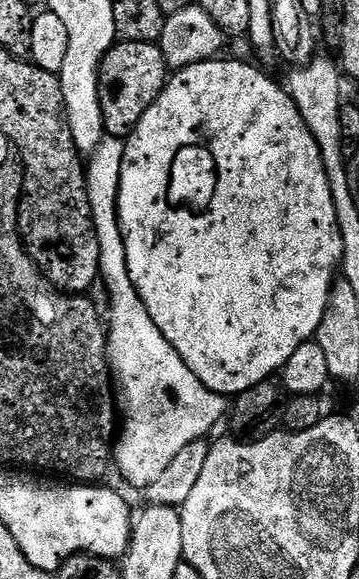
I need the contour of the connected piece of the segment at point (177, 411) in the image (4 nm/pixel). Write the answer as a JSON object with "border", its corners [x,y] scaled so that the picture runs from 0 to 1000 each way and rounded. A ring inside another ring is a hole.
{"border":[[[295,233],[253,263],[242,282],[248,352],[276,409],[279,487],[304,501],[298,598],[304,637],[331,677],[331,703],[348,708],[348,739],[320,758],[320,807],[370,841],[401,845],[446,824],[501,779],[532,762],[571,758],[579,744],[632,717],[630,684],[604,682],[499,617],[443,575],[421,541],[398,527],[354,465],[354,430],[331,389],[331,313],[351,242]]]}

